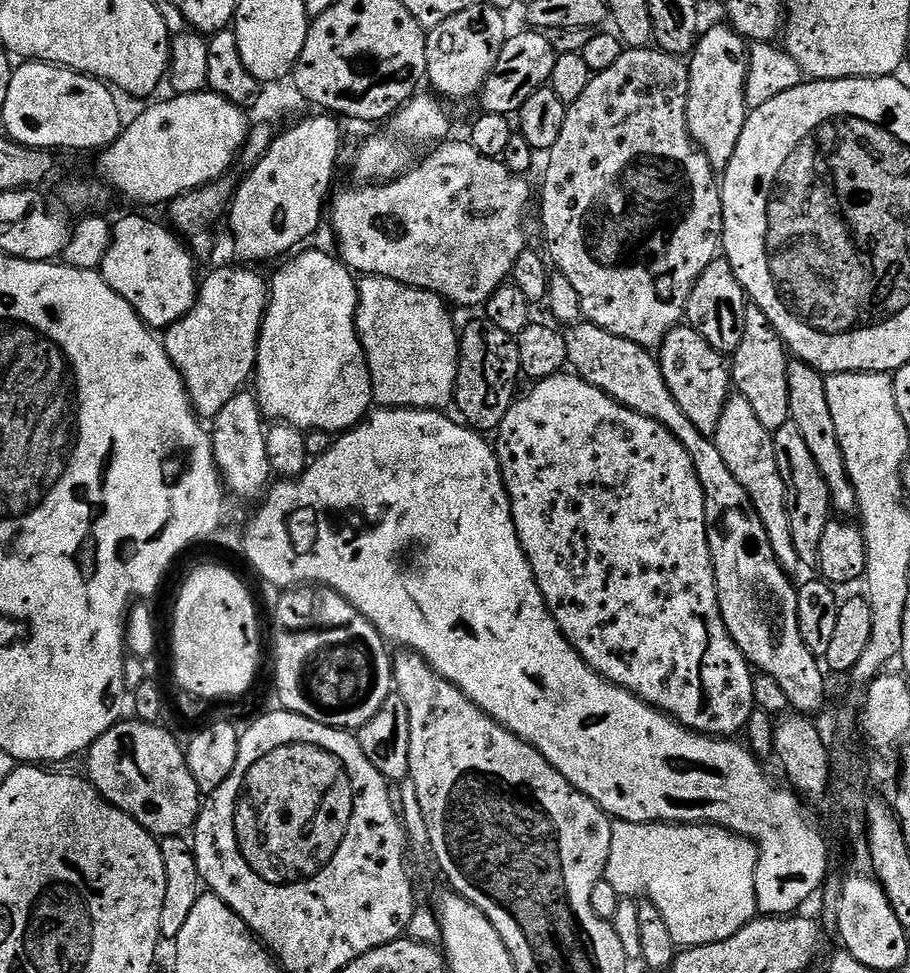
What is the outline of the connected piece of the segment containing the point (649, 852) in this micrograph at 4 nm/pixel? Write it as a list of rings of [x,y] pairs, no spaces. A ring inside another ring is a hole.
[[[616,820],[604,879],[623,893],[624,872],[641,872],[651,900],[681,949],[722,942],[757,919],[758,854],[751,840],[716,824],[635,824]]]

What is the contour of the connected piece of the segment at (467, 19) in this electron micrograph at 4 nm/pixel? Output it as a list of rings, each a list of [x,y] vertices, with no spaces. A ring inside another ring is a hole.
[[[478,2],[454,18],[446,18],[437,28],[427,33],[426,62],[428,63],[427,83],[432,83],[431,91],[448,96],[461,96],[468,100],[484,87],[486,78],[502,54],[502,46],[510,35],[505,13],[499,8],[491,8],[486,2]]]

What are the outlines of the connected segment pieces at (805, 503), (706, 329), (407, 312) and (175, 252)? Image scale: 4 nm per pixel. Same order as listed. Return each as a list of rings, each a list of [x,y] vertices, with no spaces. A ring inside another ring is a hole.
[[[791,422],[783,424],[778,431],[772,433],[774,442],[774,458],[778,458],[778,474],[782,474],[782,482],[786,486],[786,514],[790,514],[790,534],[794,538],[794,550],[798,550],[801,565],[816,564],[818,545],[822,542],[822,530],[826,530],[828,521],[833,515],[830,492],[822,478],[822,470],[818,470],[806,441],[798,434],[798,426]]]
[[[717,258],[706,266],[706,270],[702,270],[698,282],[694,282],[694,290],[690,290],[688,299],[686,320],[694,331],[710,342],[710,346],[714,346],[714,350],[731,354],[738,350],[742,342],[742,330],[746,326],[745,307],[744,288],[738,278],[734,278],[734,270],[727,260]]]
[[[365,276],[359,281],[360,305],[356,308],[356,332],[364,347],[364,353],[368,359],[368,369],[372,379],[372,398],[380,408],[435,408],[444,410],[453,403],[456,390],[456,375],[460,365],[460,337],[458,335],[458,324],[452,321],[449,305],[435,292],[427,292],[421,288],[411,288],[405,284],[394,282],[385,276]]]
[[[124,216],[115,221],[106,258],[99,266],[104,281],[153,330],[167,330],[194,306],[198,291],[198,261],[187,243],[171,227],[163,228],[144,216]]]

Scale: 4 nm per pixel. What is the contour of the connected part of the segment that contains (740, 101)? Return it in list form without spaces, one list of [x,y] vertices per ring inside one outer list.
[[[727,23],[716,24],[696,41],[690,53],[688,66],[688,93],[686,94],[686,122],[692,141],[704,151],[710,166],[722,174],[738,150],[738,138],[748,121],[750,111],[747,98],[749,45]]]

